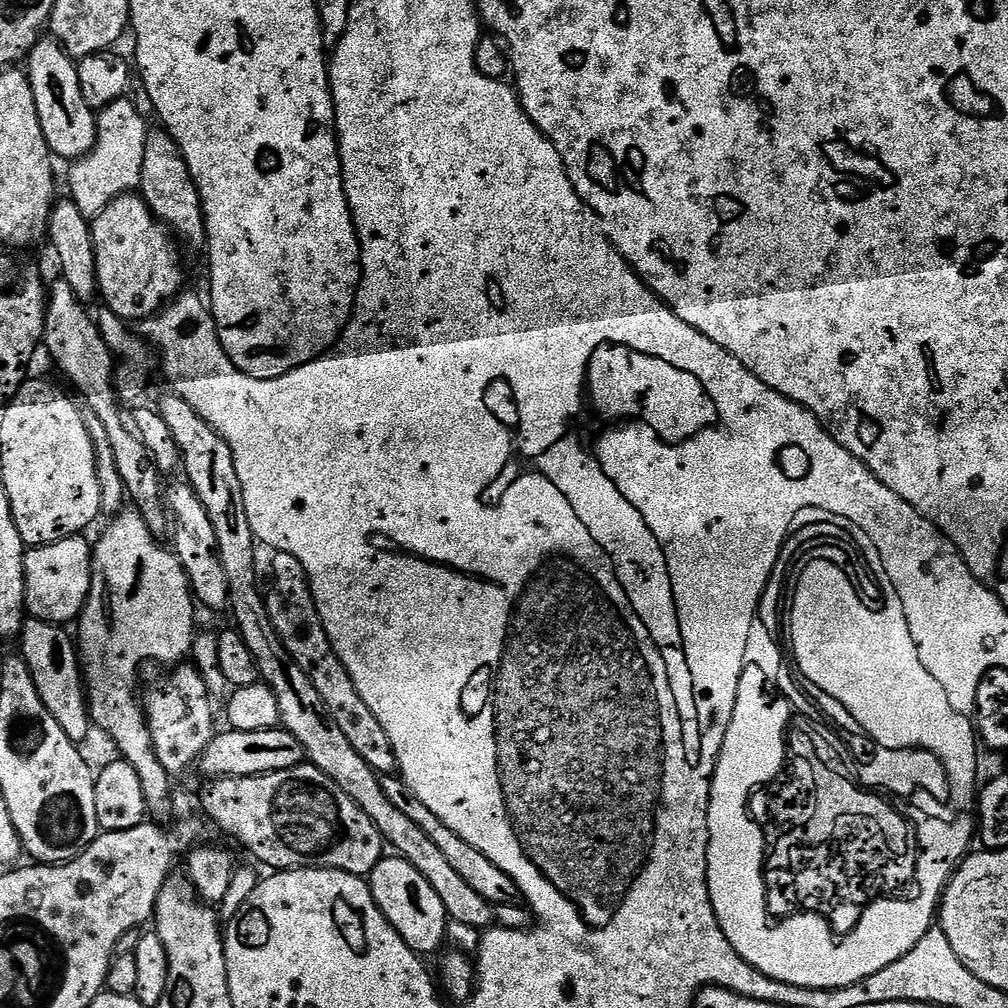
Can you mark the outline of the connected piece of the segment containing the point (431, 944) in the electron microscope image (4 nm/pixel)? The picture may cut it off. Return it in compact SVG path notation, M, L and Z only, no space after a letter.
M396 854L380 860L372 871L370 887L374 902L413 952L425 954L424 952L439 950L450 927L448 911L446 906L442 906L442 898L434 894L434 886L430 886L426 878L422 878L422 874L412 863Z

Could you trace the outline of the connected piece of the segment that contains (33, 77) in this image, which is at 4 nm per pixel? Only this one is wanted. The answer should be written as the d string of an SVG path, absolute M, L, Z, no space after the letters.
M44 36L36 41L26 57L26 75L34 90L34 106L38 106L38 118L42 134L53 157L60 156L67 162L75 162L85 156L96 144L97 113L87 105L79 82L77 61L68 55L64 45L55 37Z

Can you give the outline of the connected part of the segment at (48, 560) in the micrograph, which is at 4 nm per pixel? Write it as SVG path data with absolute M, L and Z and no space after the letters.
M83 535L69 536L53 544L44 544L40 548L28 548L24 553L24 581L26 582L26 608L33 617L53 622L75 621L88 603L88 592L92 589L92 553L91 543L84 541Z

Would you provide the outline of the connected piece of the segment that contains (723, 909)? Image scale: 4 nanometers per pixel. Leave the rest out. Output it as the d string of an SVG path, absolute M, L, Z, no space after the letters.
M736 705L734 714L730 718L730 726L726 730L720 757L716 759L716 773L712 776L708 803L708 889L712 905L718 922L726 938L734 946L734 950L746 963L754 966L762 974L799 988L845 988L878 974L878 970L898 962L902 954L914 950L920 939L934 927L942 896L939 891L928 890L921 899L916 900L916 903L888 904L888 920L862 920L858 924L858 930L852 930L848 934L842 948L834 948L824 920L798 920L798 922L780 924L776 928L772 926L772 920L764 920L762 894L754 892L760 886L760 854L754 854L760 850L760 832L750 820L746 820L744 800L754 784L774 774L778 762L780 756L760 756L760 752L752 752L752 748L744 748L744 708Z

